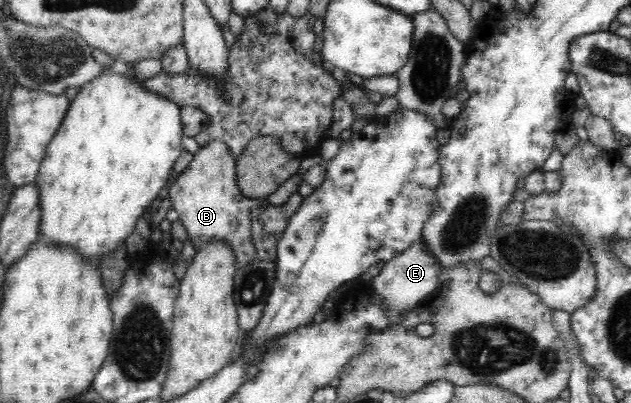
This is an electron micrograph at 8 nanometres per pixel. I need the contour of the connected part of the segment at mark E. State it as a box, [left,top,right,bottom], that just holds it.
[370,240,440,325]

